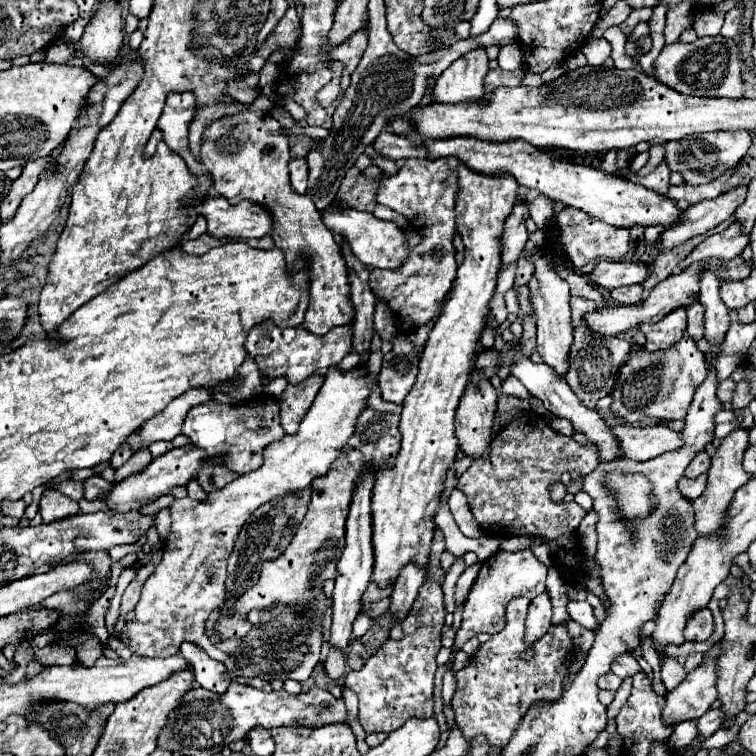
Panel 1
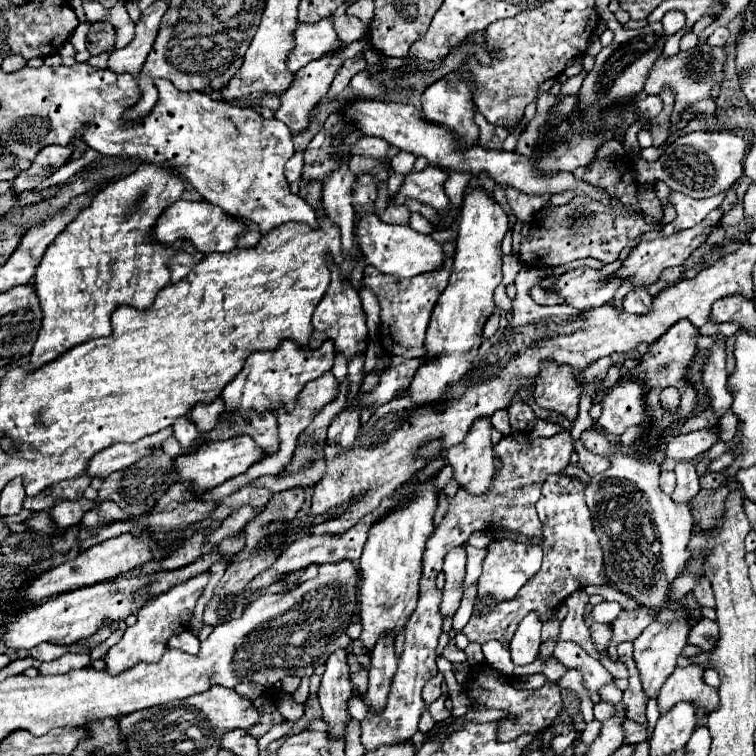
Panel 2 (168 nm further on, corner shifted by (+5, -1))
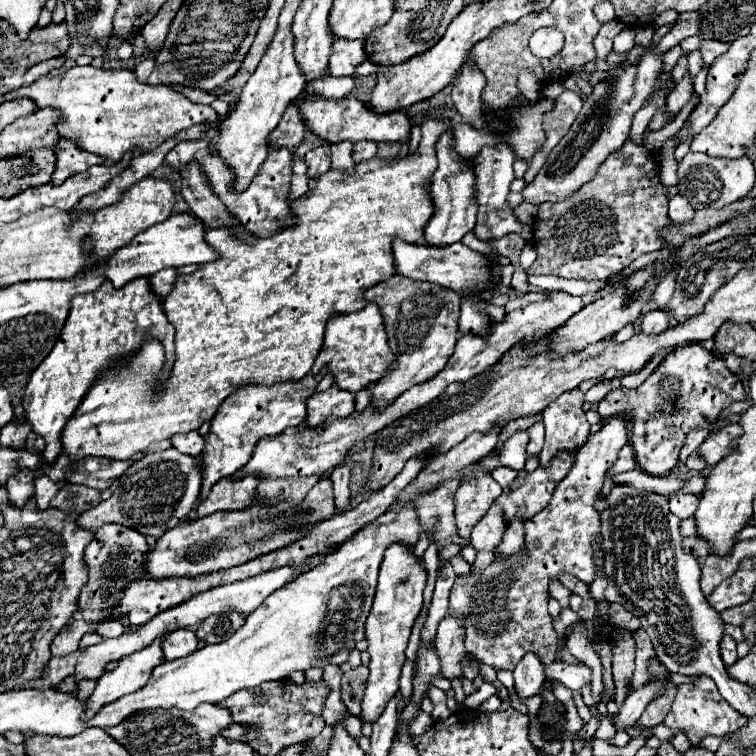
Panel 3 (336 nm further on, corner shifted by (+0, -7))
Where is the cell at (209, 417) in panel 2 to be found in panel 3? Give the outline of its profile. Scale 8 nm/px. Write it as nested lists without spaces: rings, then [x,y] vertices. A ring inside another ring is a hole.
[[[176,448],[154,452],[134,462],[122,476],[118,490],[98,506],[82,512],[78,524],[84,530],[94,532],[106,522],[116,522],[138,530],[140,534],[150,534],[154,538],[162,536],[166,530],[182,524],[190,510],[198,504],[202,484],[200,456],[184,456]]]

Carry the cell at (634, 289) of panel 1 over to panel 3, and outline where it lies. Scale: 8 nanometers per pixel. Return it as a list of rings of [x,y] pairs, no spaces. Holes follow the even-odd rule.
[[[648,310],[642,314],[642,332],[646,334],[658,334],[668,328],[668,318],[662,310]]]

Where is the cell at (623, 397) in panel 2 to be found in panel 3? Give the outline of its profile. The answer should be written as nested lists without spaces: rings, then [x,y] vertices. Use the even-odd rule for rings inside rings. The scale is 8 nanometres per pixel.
[[[624,416],[606,418],[604,426],[588,436],[588,444],[578,450],[568,476],[560,480],[548,506],[524,522],[526,554],[490,564],[482,574],[456,578],[450,592],[450,608],[466,618],[466,650],[492,668],[514,670],[526,652],[536,652],[544,664],[556,660],[558,634],[548,622],[550,582],[560,574],[570,574],[584,584],[592,584],[604,570],[596,566],[596,542],[600,538],[600,514],[594,508],[604,476],[616,462],[622,446],[628,444],[630,420]]]

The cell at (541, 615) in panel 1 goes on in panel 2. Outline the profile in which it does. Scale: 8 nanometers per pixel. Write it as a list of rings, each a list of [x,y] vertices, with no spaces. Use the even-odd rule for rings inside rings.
[[[527,614],[509,644],[511,660],[517,666],[535,662],[539,656],[539,644],[541,644],[541,622],[537,614]]]

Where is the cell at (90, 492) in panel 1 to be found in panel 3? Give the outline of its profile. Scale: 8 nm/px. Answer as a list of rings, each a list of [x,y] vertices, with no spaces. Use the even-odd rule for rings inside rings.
[[[104,524],[96,530],[94,540],[88,544],[86,554],[84,554],[84,560],[88,566],[88,582],[82,588],[80,598],[78,598],[78,608],[84,614],[86,622],[106,620],[102,610],[118,602],[118,598],[122,596],[120,592],[128,582],[142,578],[140,574],[142,574],[142,562],[144,562],[146,552],[148,552],[148,544],[146,544],[144,534],[132,528],[124,528],[120,524]]]

